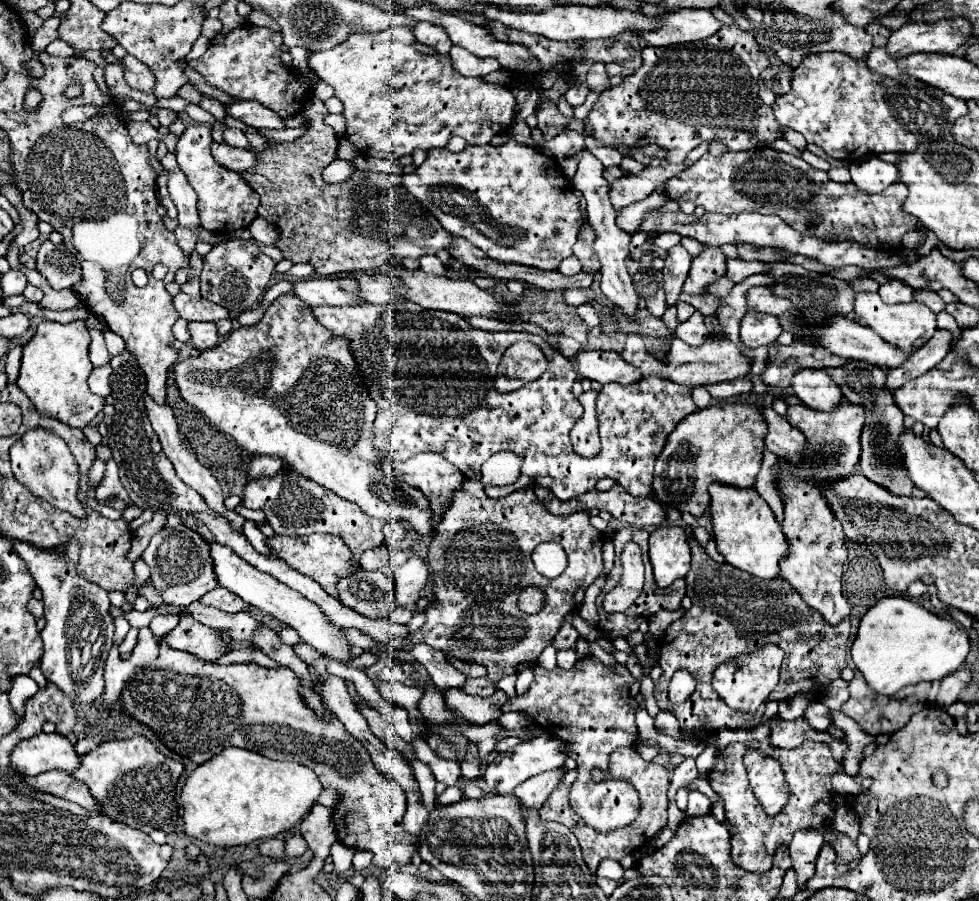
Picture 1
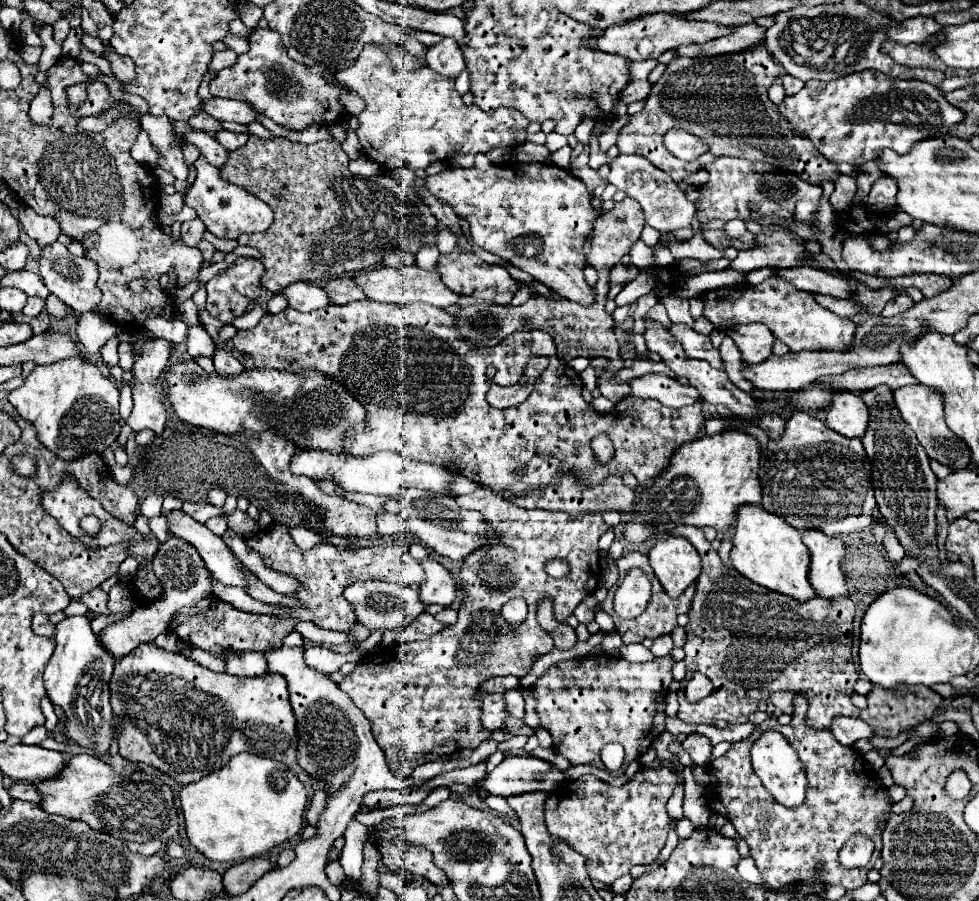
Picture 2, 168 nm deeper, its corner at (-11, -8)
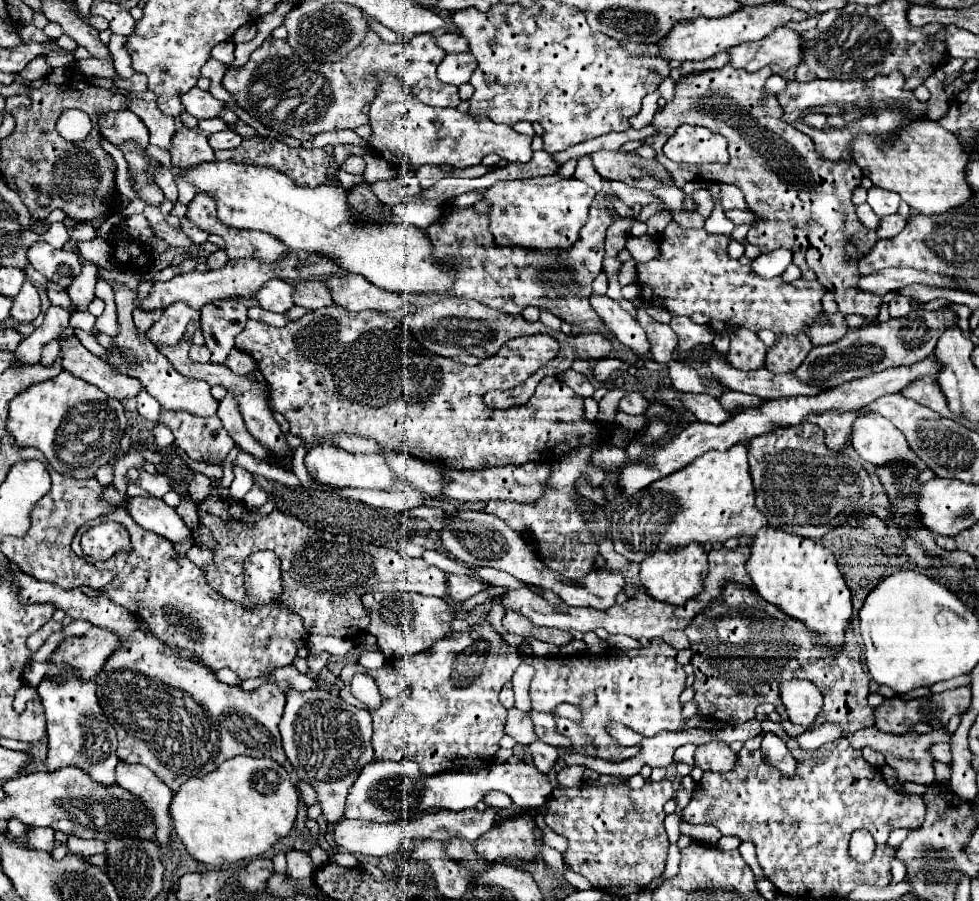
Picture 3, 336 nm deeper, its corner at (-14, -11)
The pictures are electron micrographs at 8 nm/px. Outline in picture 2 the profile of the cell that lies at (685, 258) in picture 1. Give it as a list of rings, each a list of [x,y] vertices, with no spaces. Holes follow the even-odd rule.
[[[669,296],[662,299],[667,312],[669,312],[669,318],[673,324],[687,324],[687,326],[693,326],[693,318],[689,314],[689,300],[681,296]]]

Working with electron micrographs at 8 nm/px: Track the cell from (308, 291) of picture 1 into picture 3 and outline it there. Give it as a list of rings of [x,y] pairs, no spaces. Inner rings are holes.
[[[270,279],[256,297],[264,309],[274,313],[286,313],[294,307],[294,285],[282,279]]]

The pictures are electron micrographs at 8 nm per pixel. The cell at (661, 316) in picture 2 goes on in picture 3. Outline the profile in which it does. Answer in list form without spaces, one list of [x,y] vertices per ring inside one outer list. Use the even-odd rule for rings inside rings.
[[[638,311],[638,323],[642,323],[642,329],[650,339],[650,359],[658,363],[670,361],[674,357],[672,353],[678,347],[678,337],[674,335],[672,327],[652,319],[646,311]]]

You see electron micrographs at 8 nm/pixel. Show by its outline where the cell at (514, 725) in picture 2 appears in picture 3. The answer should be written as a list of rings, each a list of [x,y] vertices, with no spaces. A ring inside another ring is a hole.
[[[536,739],[536,743],[532,743],[532,745],[528,747],[528,751],[530,751],[532,759],[534,759],[534,765],[536,765],[542,773],[548,773],[550,767],[554,765],[554,761],[558,759],[556,749],[550,747],[550,745],[546,745],[546,743],[542,743],[540,739]]]

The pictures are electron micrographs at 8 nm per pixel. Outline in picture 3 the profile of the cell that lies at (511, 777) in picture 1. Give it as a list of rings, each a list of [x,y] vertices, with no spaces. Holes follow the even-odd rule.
[[[374,761],[366,765],[352,785],[346,799],[346,819],[364,819],[374,823],[390,823],[396,821],[398,815],[406,815],[406,811],[426,811],[430,807],[464,811],[474,809],[478,801],[484,799],[490,791],[502,791],[512,797],[516,807],[542,807],[552,795],[550,777],[540,773],[532,763],[492,763],[488,767],[480,767],[474,771],[446,771],[432,777],[420,777],[418,765],[414,761]]]

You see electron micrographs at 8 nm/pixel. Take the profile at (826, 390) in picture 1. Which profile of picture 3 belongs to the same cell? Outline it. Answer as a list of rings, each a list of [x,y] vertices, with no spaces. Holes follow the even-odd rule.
[[[858,415],[852,427],[852,447],[872,465],[890,461],[916,461],[906,437],[882,415]]]

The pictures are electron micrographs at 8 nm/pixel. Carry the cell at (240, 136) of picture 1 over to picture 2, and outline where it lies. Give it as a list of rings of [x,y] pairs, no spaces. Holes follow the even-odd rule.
[[[221,130],[221,132],[215,134],[215,138],[217,138],[227,150],[235,150],[235,148],[241,148],[241,146],[247,142],[249,134],[247,134],[247,132],[243,132],[243,134],[233,134],[233,132]]]

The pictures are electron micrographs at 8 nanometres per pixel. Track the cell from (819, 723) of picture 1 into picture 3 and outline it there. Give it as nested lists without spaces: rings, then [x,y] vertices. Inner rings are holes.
[[[868,727],[860,729],[856,733],[850,733],[848,741],[852,747],[864,749],[864,747],[871,747],[874,751],[880,751],[886,757],[886,763],[896,771],[898,781],[914,781],[914,783],[934,783],[934,769],[932,769],[932,755],[928,753],[928,747],[932,743],[940,743],[940,741],[950,741],[952,733],[948,729],[936,729],[932,733],[904,733],[904,735],[894,735],[894,733],[884,733],[876,727]]]

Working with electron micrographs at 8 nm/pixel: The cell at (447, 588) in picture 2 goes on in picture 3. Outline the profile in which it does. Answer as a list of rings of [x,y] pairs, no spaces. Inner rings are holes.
[[[450,575],[446,581],[446,601],[464,601],[470,595],[482,591],[482,581],[480,579],[472,579],[472,577],[458,577],[458,575]]]

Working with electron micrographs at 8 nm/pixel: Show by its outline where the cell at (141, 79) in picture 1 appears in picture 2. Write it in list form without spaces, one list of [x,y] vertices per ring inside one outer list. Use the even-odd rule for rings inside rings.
[[[105,46],[103,48],[103,58],[109,60],[111,72],[115,74],[115,78],[119,82],[131,82],[131,80],[135,80],[135,76],[133,76],[135,64],[131,64],[131,60],[127,60],[127,56],[119,56],[117,52],[113,52],[113,48]]]

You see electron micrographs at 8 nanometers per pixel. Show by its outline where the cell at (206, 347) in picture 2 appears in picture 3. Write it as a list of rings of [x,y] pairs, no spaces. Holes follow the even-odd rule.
[[[192,345],[190,347],[190,359],[198,363],[208,363],[210,361],[210,351],[206,345]]]

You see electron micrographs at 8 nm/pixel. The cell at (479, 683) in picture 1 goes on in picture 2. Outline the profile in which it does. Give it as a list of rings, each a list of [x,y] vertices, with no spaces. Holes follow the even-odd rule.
[[[507,690],[505,692],[507,698],[507,712],[515,718],[525,718],[525,700],[523,694],[519,690]]]

